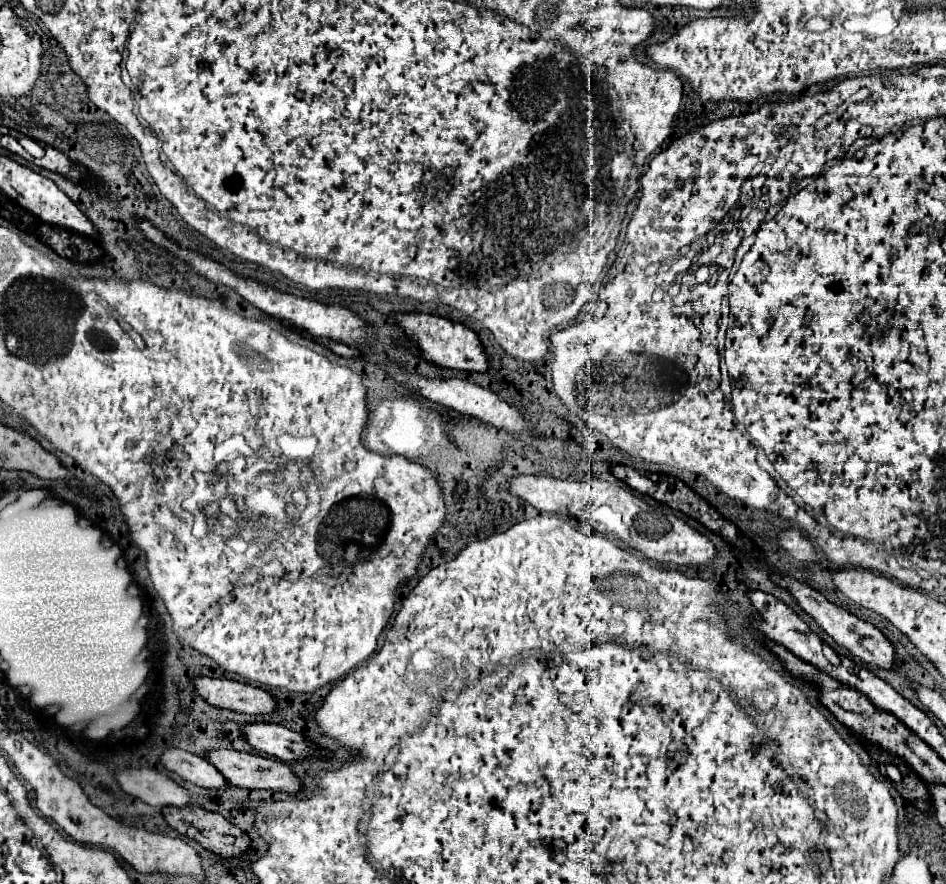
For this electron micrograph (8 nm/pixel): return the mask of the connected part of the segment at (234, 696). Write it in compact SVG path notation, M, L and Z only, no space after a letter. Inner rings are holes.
M196 678L194 686L204 700L218 708L242 714L272 714L276 710L276 698L252 684L228 678Z

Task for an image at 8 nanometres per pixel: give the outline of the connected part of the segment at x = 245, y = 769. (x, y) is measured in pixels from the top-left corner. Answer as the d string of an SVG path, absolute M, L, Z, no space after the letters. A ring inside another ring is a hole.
M216 750L206 756L208 762L212 762L228 782L234 786L242 786L248 790L278 790L286 794L296 794L302 788L302 782L296 778L292 768L286 762L264 758L258 754L248 754L248 752L236 752L236 750Z

